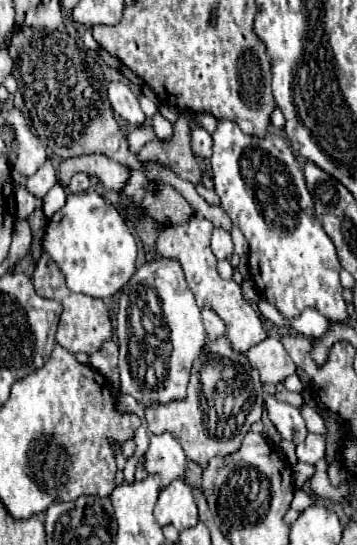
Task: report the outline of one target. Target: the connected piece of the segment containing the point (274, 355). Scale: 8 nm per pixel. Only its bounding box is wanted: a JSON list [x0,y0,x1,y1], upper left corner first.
[245,337,295,385]

